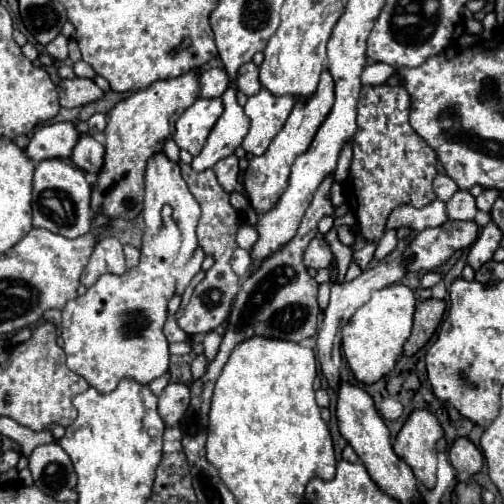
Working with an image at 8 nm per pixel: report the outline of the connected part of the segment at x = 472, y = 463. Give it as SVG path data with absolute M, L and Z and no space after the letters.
M460 437L460 439L454 441L454 445L450 449L450 463L460 473L476 475L482 469L484 457L482 457L482 453L476 449L476 445L472 441Z

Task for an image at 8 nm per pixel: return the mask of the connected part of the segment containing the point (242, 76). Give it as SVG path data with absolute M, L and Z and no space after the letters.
M250 61L250 63L244 63L240 69L238 69L238 75L236 75L236 89L240 89L242 93L246 93L248 97L250 95L256 95L262 85L258 81L258 67Z

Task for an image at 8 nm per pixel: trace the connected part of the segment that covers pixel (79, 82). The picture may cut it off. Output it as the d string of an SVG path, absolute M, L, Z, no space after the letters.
M64 79L58 87L62 107L82 107L102 99L104 91L92 79Z

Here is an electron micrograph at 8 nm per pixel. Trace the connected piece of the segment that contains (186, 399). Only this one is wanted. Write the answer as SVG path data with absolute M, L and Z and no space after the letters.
M168 383L158 399L158 413L166 425L178 425L190 403L190 389L182 383Z

